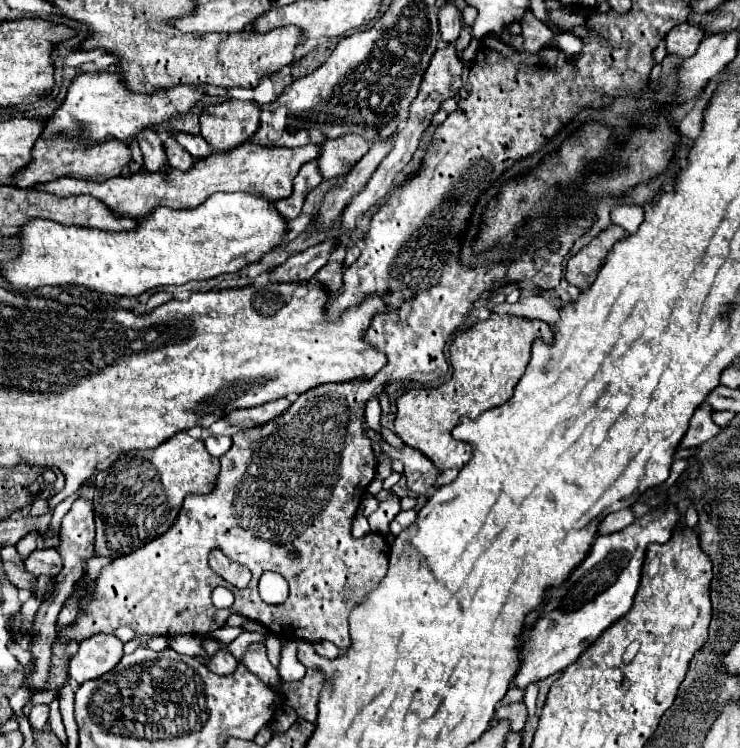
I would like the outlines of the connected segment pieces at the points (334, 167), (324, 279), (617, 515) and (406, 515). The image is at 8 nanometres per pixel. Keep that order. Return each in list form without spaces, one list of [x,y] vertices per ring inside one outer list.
[[[345,134],[337,140],[327,140],[323,144],[323,154],[319,160],[325,180],[347,174],[349,168],[355,162],[359,162],[367,150],[369,150],[369,142],[359,134]]]
[[[327,262],[327,266],[323,266],[313,276],[313,282],[319,282],[329,292],[329,298],[335,298],[337,290],[341,288],[341,274],[343,274],[341,262]]]
[[[629,508],[619,510],[619,512],[613,512],[613,514],[609,514],[609,516],[605,516],[605,518],[601,520],[597,534],[613,534],[613,532],[619,532],[619,530],[623,530],[625,526],[629,526],[633,520],[635,520],[635,518],[633,518],[633,512],[631,512]]]
[[[401,510],[395,518],[393,518],[393,522],[391,522],[391,534],[399,534],[399,532],[403,532],[405,528],[409,528],[413,522],[417,520],[417,512],[415,510]]]

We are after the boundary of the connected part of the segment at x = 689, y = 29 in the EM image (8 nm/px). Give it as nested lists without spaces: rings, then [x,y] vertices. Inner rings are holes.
[[[681,24],[675,26],[667,32],[665,36],[665,46],[669,54],[677,54],[681,58],[689,58],[695,54],[699,42],[705,38],[703,30],[699,26],[689,26],[689,24]]]

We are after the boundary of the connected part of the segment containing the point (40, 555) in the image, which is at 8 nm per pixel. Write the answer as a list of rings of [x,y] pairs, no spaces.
[[[43,548],[43,550],[33,550],[25,560],[23,560],[23,568],[33,574],[33,576],[57,576],[63,568],[61,556],[57,550],[53,548]]]

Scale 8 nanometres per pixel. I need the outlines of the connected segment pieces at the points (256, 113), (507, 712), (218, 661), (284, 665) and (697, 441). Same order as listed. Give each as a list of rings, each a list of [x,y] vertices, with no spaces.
[[[227,100],[205,106],[201,112],[201,136],[215,150],[231,150],[247,142],[259,126],[261,106],[253,100]]]
[[[517,702],[517,704],[511,704],[511,706],[499,706],[495,710],[491,725],[495,724],[498,720],[503,720],[503,718],[511,720],[511,730],[521,732],[523,726],[525,726],[525,720],[527,720],[527,708],[525,708],[525,704]]]
[[[219,650],[213,658],[209,658],[207,666],[209,666],[209,670],[213,670],[215,674],[233,674],[235,668],[237,668],[237,660],[235,660],[229,652]]]
[[[293,642],[283,644],[283,648],[281,648],[279,676],[283,682],[297,682],[305,676],[305,666],[297,660],[297,648]]]
[[[705,404],[695,410],[695,414],[689,422],[689,428],[687,428],[679,446],[697,448],[697,446],[701,446],[703,442],[707,442],[709,438],[713,438],[717,434],[719,426],[715,426],[715,422],[711,420],[711,412],[713,410],[709,410],[709,406],[705,406]]]

